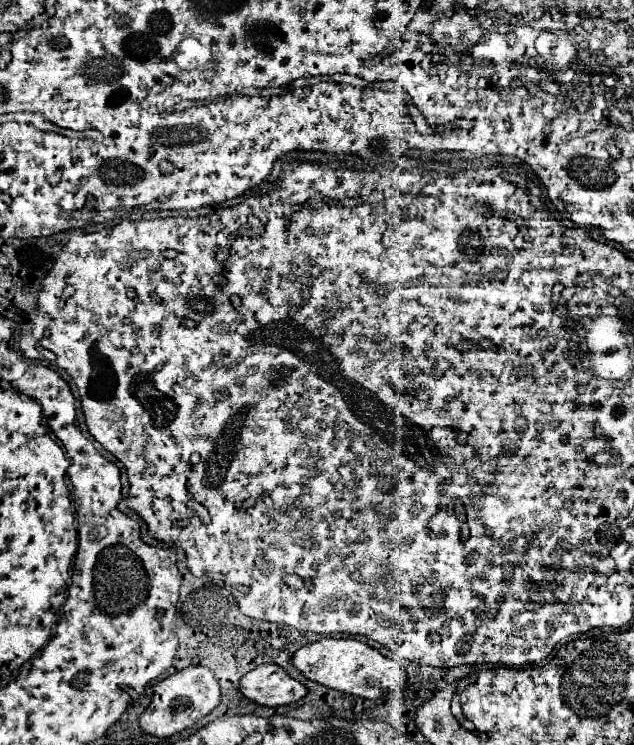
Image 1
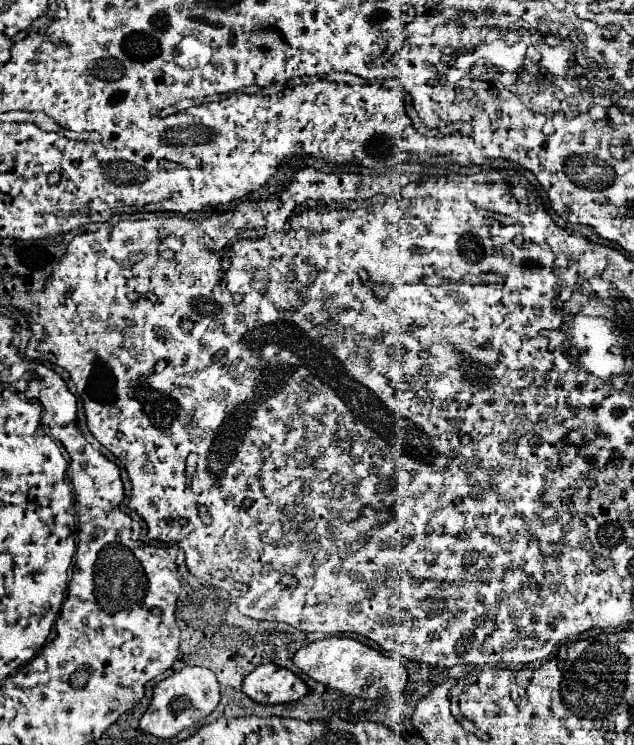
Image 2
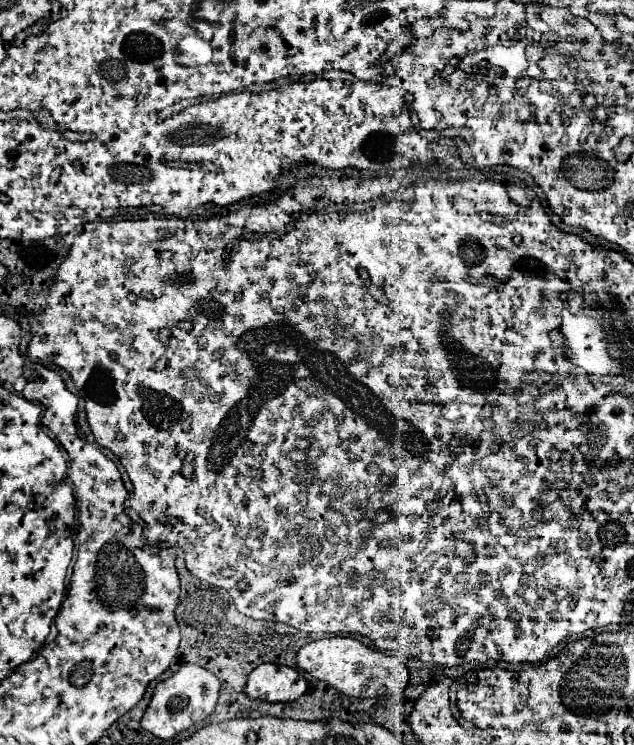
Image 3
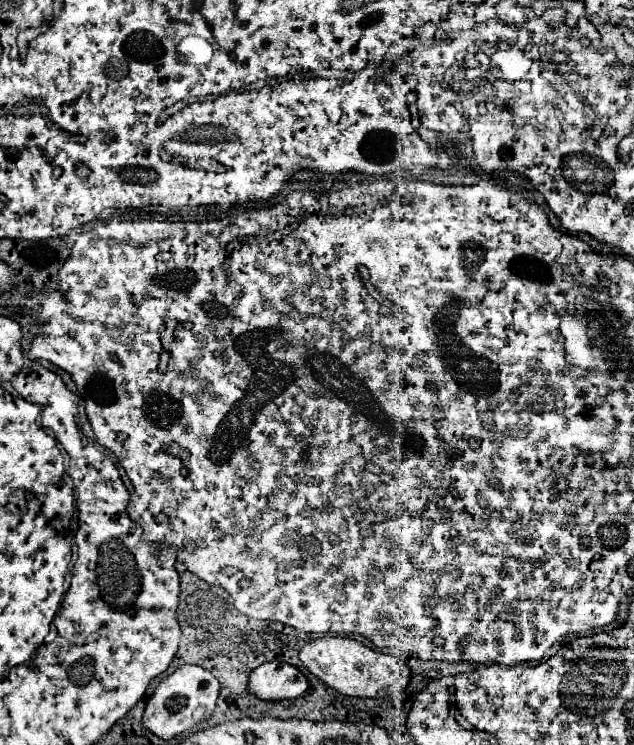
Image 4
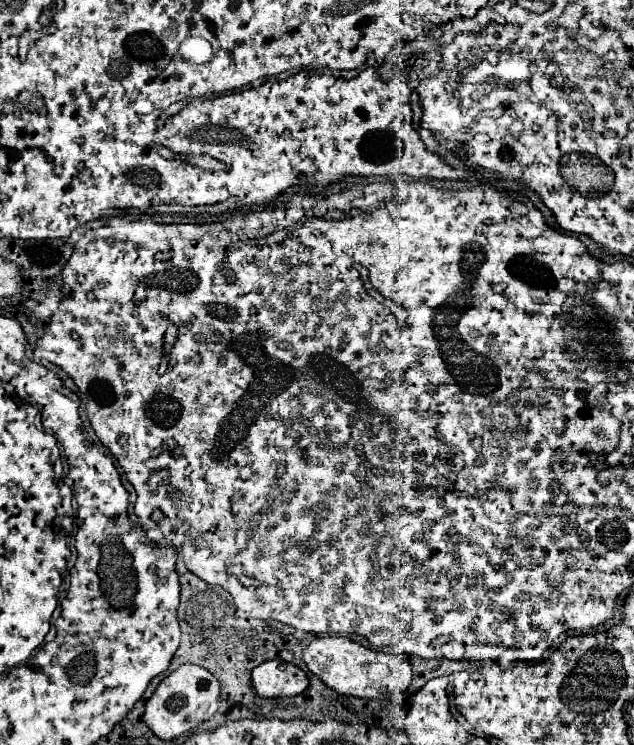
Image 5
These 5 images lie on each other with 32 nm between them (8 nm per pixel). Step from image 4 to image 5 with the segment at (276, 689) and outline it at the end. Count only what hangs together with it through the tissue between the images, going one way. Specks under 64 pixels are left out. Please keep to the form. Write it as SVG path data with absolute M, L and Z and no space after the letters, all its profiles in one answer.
M268 660L252 670L252 686L256 694L264 698L296 696L306 690L308 678L294 664L282 664L280 660Z

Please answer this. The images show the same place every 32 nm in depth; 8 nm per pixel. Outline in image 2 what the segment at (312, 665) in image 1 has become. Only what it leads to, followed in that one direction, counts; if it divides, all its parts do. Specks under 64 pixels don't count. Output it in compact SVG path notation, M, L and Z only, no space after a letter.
M330 636L330 638L316 640L296 652L294 664L316 682L322 682L338 692L358 696L358 698L380 698L384 694L402 692L408 682L408 672L404 662L384 656L378 650L354 638Z

